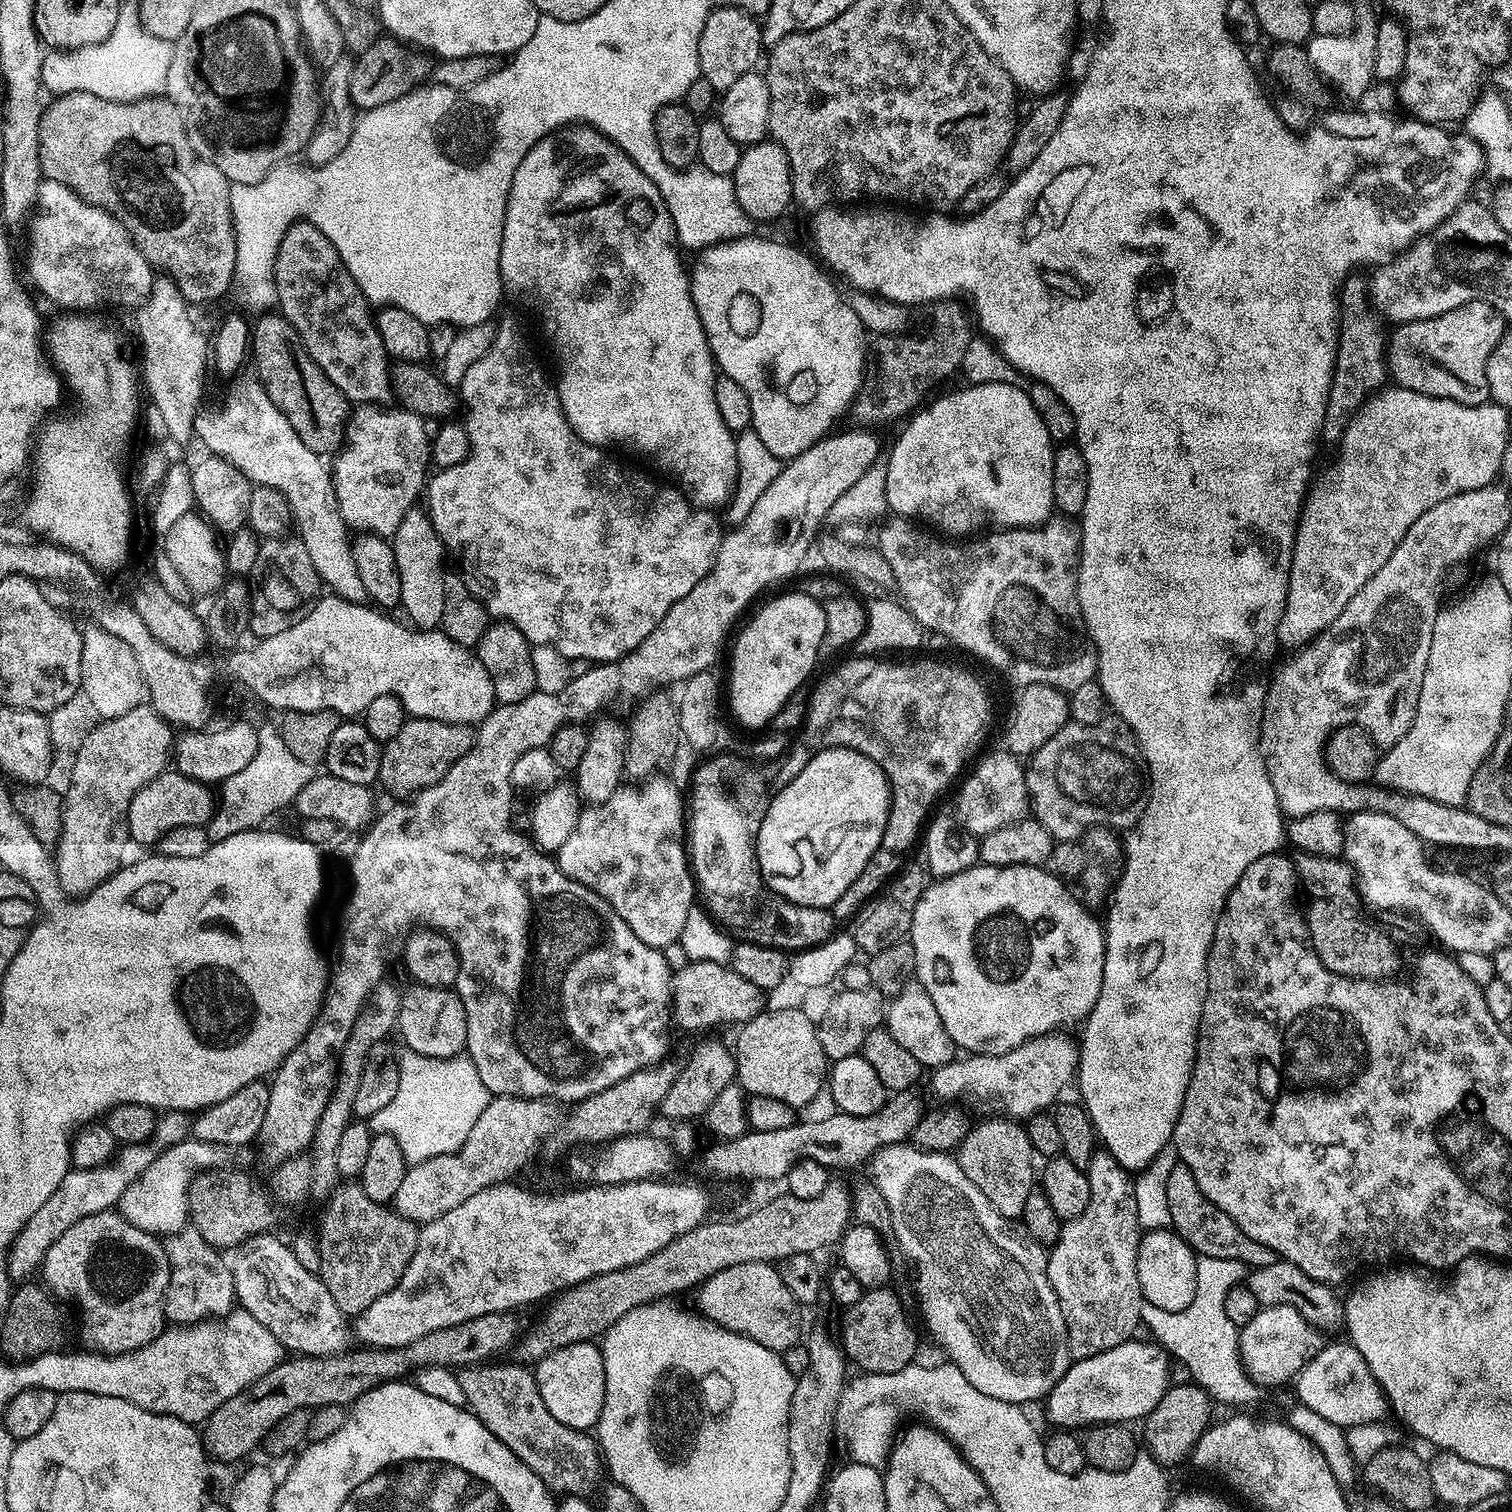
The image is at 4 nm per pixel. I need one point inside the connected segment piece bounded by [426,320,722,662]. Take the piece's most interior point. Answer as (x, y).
(580, 553)

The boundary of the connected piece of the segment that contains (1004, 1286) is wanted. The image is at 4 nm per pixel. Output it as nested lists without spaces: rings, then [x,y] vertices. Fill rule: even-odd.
[[[909,1143],[891,1144],[873,1154],[870,1167],[871,1179],[876,1189],[886,1198],[886,1206],[890,1206],[890,1214],[894,1218],[894,1230],[898,1244],[904,1247],[904,1252],[916,1263],[916,1272],[920,1275],[920,1306],[924,1310],[924,1320],[929,1332],[938,1343],[944,1347],[944,1352],[949,1361],[956,1365],[966,1378],[970,1378],[970,1386],[978,1386],[982,1394],[990,1394],[990,1398],[1002,1398],[1002,1402],[1028,1406],[1031,1400],[1043,1401],[1048,1391],[1057,1384],[1066,1374],[1070,1363],[1068,1355],[1068,1335],[1062,1318],[1062,1310],[1058,1298],[1048,1281],[1048,1258],[1045,1249],[1035,1242],[1029,1242],[1023,1235],[1015,1236],[1012,1233],[1013,1225],[990,1206],[986,1194],[966,1178],[959,1159],[955,1155],[942,1152],[923,1152],[920,1148]]]

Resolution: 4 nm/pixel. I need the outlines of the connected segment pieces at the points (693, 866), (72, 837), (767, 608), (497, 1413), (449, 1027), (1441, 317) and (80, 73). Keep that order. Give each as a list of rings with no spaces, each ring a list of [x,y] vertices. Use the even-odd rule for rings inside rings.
[[[716,756],[698,765],[692,776],[692,797],[686,800],[686,852],[690,857],[690,871],[699,895],[700,892],[704,895],[703,907],[721,928],[737,937],[740,935],[741,941],[750,944],[778,948],[785,954],[800,953],[830,940],[837,931],[838,921],[831,908],[811,908],[784,900],[764,883],[756,857],[756,838],[768,809],[772,772],[767,765],[756,765],[741,756]]]
[[[147,703],[137,706],[134,710],[127,711],[121,717],[106,719],[103,723],[98,724],[82,742],[81,749],[78,750],[77,760],[73,764],[68,780],[68,792],[63,793],[64,797],[64,813],[62,814],[62,830],[60,838],[54,845],[54,859],[56,861],[56,873],[60,879],[62,890],[67,892],[73,898],[79,898],[89,892],[92,892],[101,884],[109,880],[115,872],[125,863],[124,851],[130,845],[130,837],[128,834],[128,811],[130,810],[130,802],[134,798],[134,794],[138,794],[138,790],[142,790],[142,786],[146,786],[150,782],[154,782],[154,778],[158,778],[164,772],[169,771],[170,765],[174,760],[174,728],[171,724],[156,713],[155,709]]]
[[[803,590],[776,596],[756,612],[756,617],[745,626],[732,648],[732,681],[726,684],[726,704],[732,707],[736,720],[744,728],[764,730],[784,708],[784,703],[804,684],[816,660],[821,659],[820,647],[826,634],[826,616],[821,601],[810,598]]]
[[[490,1362],[483,1365],[469,1365],[466,1368],[461,1369],[457,1376],[459,1378],[459,1386],[462,1388],[462,1392],[466,1396],[467,1407],[473,1411],[478,1419],[490,1430],[492,1436],[498,1438],[507,1448],[526,1466],[530,1467],[534,1473],[538,1474],[539,1478],[547,1487],[549,1491],[556,1494],[565,1495],[581,1495],[585,1493],[598,1476],[598,1468],[602,1466],[602,1460],[600,1457],[599,1447],[595,1442],[595,1439],[585,1431],[566,1426],[565,1423],[559,1422],[558,1418],[551,1414],[550,1410],[547,1409],[545,1402],[542,1399],[541,1391],[538,1390],[535,1375],[528,1369],[528,1371],[516,1364],[496,1364],[500,1362]]]
[[[413,983],[404,988],[400,1013],[397,1015],[398,1034],[404,1039],[403,1047],[426,1058],[444,1058],[461,1055],[466,1048],[466,1010],[464,1001],[455,996],[452,988],[427,988]]]
[[[1471,300],[1457,308],[1399,325],[1395,330],[1386,355],[1391,379],[1399,387],[1459,404],[1489,403],[1486,364],[1506,331],[1506,321],[1493,304]]]
[[[125,15],[100,44],[69,52],[49,51],[42,62],[40,82],[45,93],[52,91],[56,96],[89,92],[107,100],[143,100],[146,96],[164,92],[171,61],[171,43],[162,38],[154,38],[135,15]]]

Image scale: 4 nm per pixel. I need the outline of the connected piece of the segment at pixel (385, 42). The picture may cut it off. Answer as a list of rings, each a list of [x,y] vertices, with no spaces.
[[[379,38],[366,53],[355,57],[350,70],[350,98],[357,110],[386,106],[408,92],[415,92],[429,79],[430,60],[427,55],[405,46],[395,38]]]

